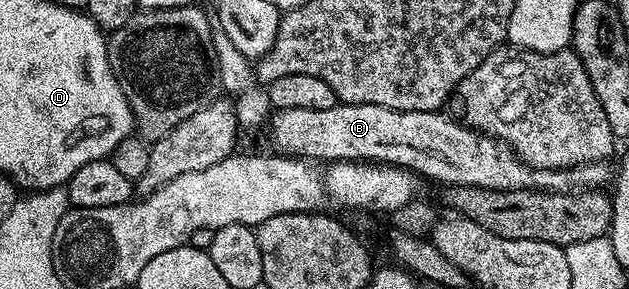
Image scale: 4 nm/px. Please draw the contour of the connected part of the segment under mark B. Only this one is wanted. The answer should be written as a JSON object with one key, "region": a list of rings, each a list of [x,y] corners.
{"region":[[[337,102],[331,109],[283,109],[277,111],[272,116],[273,123],[273,143],[278,152],[284,153],[290,157],[300,157],[305,161],[318,161],[317,159],[325,159],[324,161],[372,161],[380,165],[388,165],[390,167],[404,167],[407,171],[412,171],[414,175],[422,180],[434,179],[437,185],[467,185],[468,187],[486,187],[487,189],[495,189],[496,191],[571,191],[580,193],[590,189],[604,188],[610,182],[611,171],[605,168],[604,162],[584,163],[578,167],[566,167],[564,171],[542,171],[535,167],[529,167],[526,163],[518,159],[517,154],[510,149],[506,143],[499,139],[493,139],[490,135],[482,135],[479,131],[474,131],[472,127],[464,122],[456,123],[453,119],[448,119],[445,113],[441,111],[396,111],[395,109],[387,109],[383,105],[355,105],[354,103]]]}

